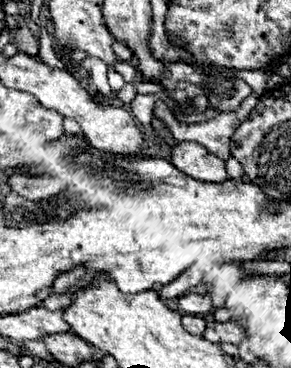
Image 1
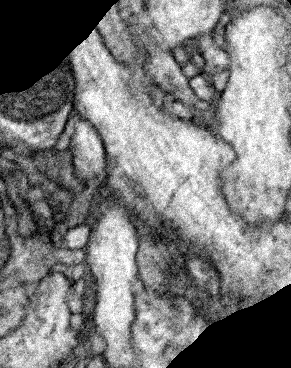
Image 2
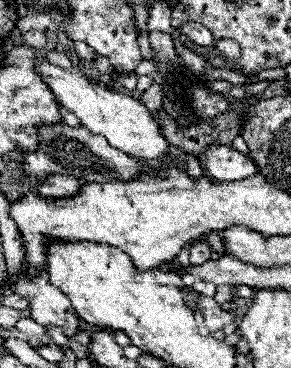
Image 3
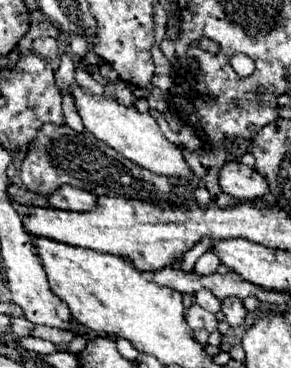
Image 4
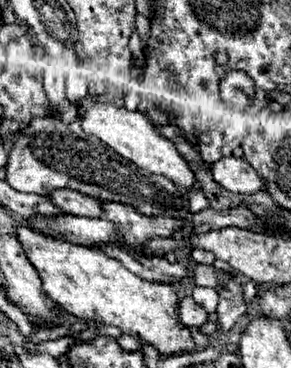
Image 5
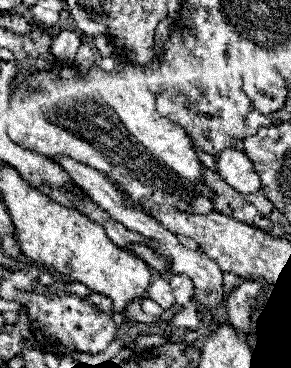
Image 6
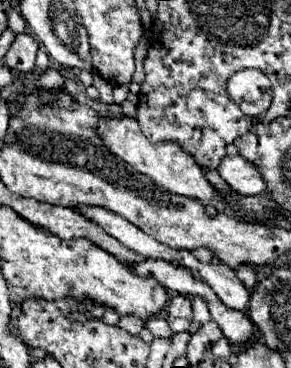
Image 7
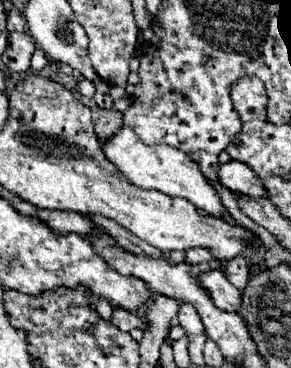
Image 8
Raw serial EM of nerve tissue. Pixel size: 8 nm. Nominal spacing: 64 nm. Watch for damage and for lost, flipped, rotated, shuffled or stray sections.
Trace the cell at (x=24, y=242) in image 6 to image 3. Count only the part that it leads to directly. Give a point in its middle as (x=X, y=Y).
(x=105, y=292)

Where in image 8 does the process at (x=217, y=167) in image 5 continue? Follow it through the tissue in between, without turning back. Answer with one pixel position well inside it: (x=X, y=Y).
(x=234, y=176)

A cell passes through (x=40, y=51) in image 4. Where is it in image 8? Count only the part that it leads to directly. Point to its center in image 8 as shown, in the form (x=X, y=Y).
(x=17, y=56)

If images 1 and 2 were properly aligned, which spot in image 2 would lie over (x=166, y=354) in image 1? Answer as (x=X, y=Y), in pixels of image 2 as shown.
(x=261, y=83)

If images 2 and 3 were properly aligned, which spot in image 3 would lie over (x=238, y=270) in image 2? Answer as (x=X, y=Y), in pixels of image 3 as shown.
(x=32, y=213)

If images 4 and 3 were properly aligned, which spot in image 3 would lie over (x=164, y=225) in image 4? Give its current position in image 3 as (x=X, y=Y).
(x=159, y=212)

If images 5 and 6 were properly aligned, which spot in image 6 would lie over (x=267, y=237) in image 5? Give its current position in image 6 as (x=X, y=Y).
(x=252, y=237)

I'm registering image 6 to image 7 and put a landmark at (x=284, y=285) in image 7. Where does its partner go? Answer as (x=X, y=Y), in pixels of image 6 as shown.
(x=264, y=288)

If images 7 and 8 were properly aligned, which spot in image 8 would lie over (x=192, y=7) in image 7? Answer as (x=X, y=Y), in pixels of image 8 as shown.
(x=190, y=10)

